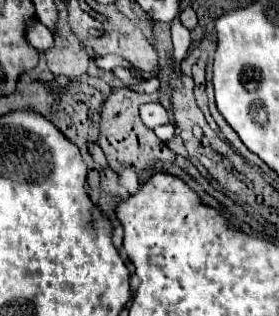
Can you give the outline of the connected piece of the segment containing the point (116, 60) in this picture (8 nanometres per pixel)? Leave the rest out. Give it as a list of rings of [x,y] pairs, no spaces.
[[[111,54],[105,57],[96,57],[94,61],[99,68],[106,71],[111,71],[117,66],[122,66],[123,68],[130,70],[132,76],[134,76],[137,80],[144,81],[143,78],[134,70],[134,68],[131,67],[130,63],[118,55]]]

